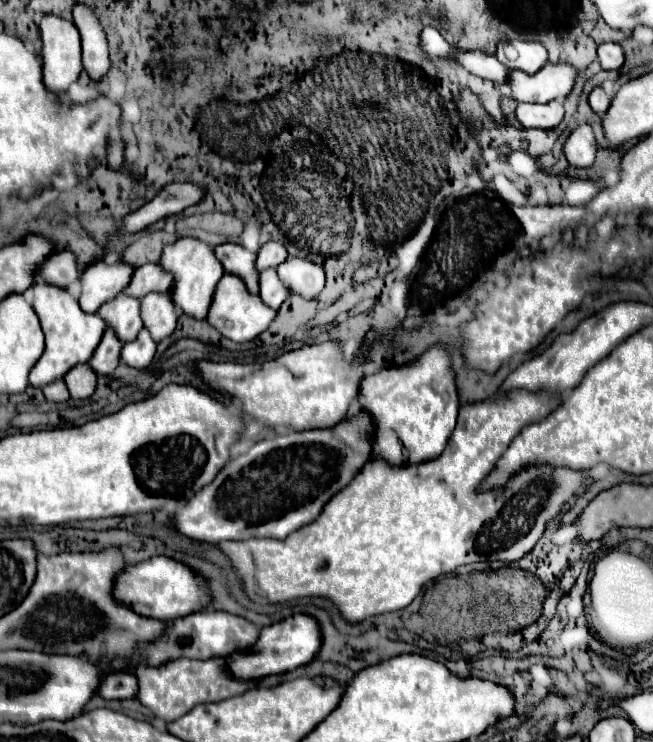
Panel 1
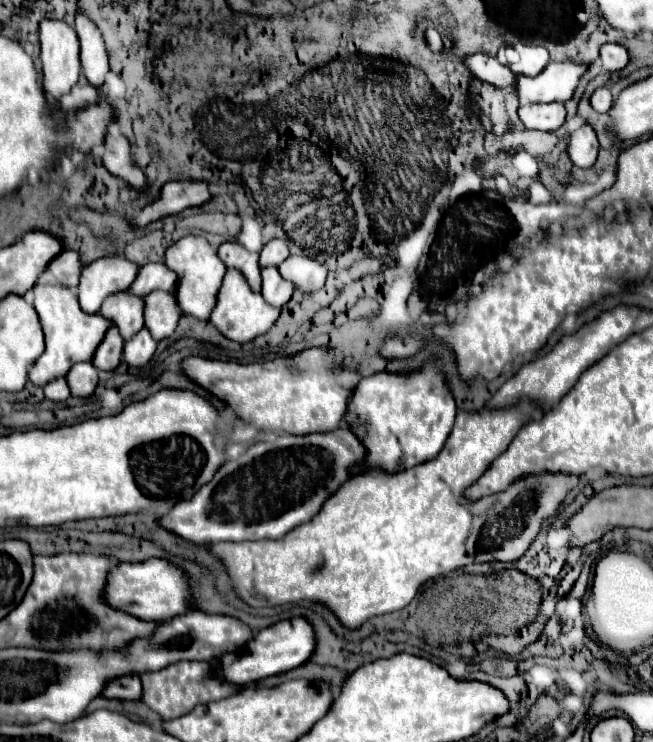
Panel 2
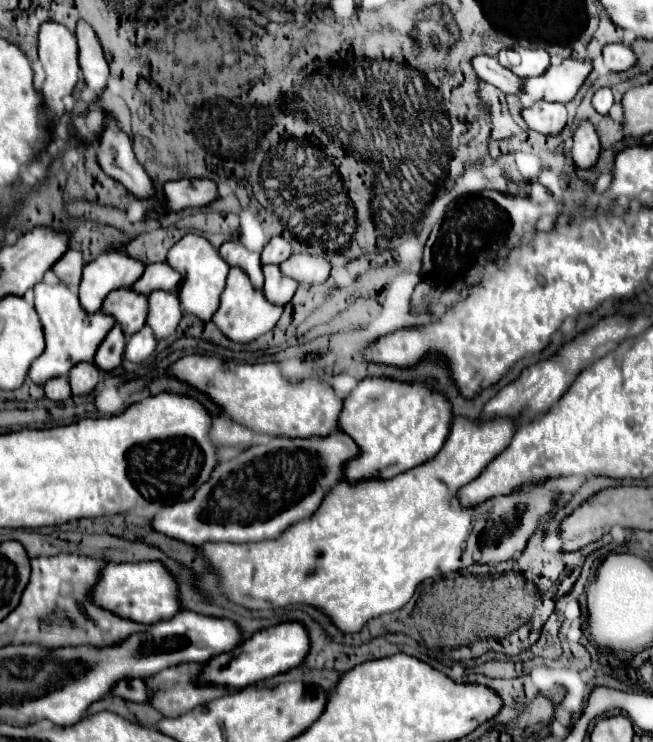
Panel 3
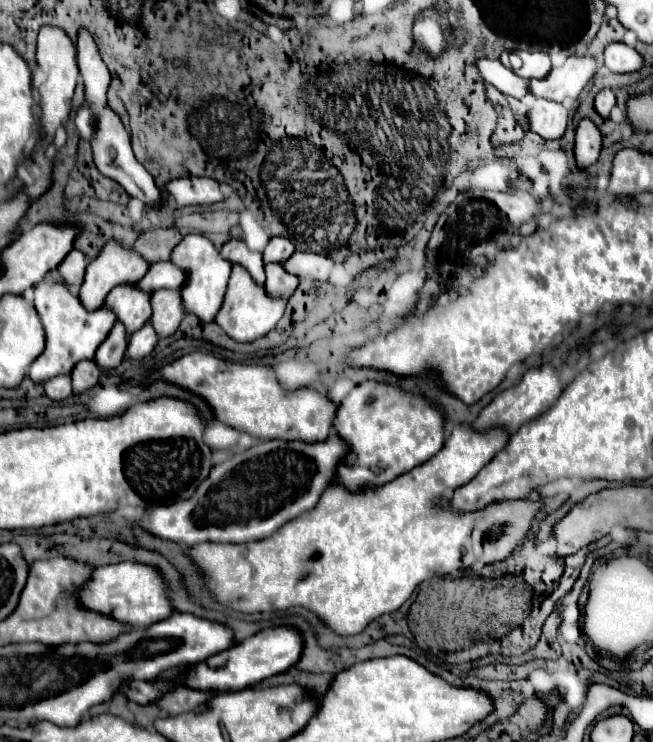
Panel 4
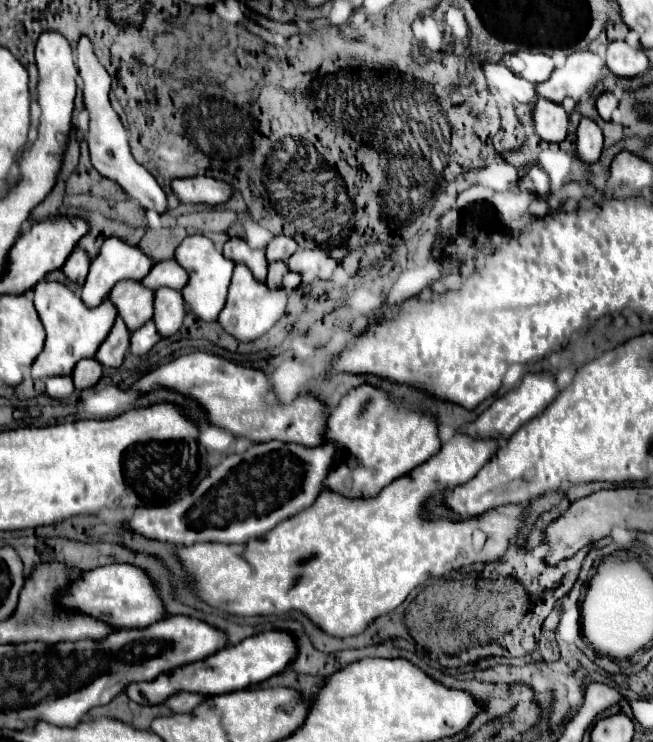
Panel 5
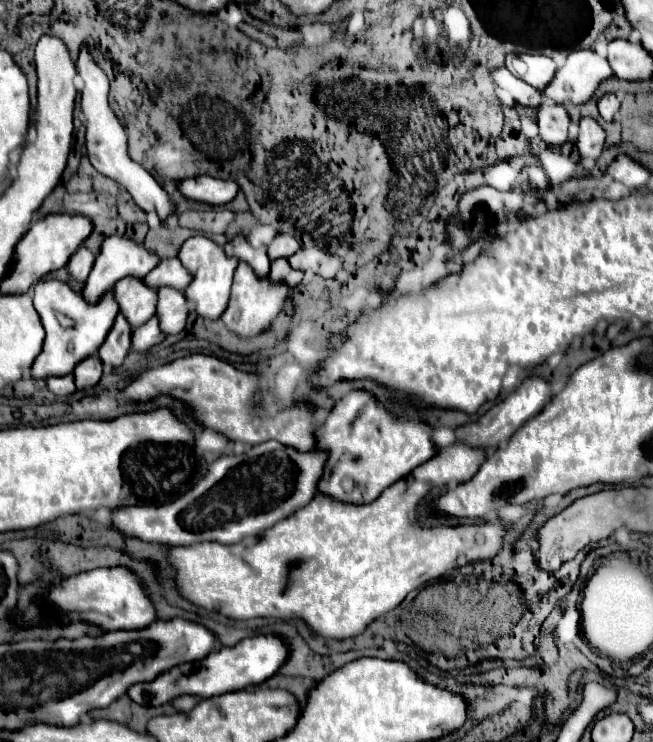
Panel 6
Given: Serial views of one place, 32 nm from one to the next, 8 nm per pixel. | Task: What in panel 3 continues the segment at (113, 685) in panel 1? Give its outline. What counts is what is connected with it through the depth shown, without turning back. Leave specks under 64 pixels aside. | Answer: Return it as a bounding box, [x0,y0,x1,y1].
[110,680,148,702]

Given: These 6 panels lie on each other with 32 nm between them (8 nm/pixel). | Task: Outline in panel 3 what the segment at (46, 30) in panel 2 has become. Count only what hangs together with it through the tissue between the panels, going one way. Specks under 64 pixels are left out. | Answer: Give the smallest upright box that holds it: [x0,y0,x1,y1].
[38,22,80,120]

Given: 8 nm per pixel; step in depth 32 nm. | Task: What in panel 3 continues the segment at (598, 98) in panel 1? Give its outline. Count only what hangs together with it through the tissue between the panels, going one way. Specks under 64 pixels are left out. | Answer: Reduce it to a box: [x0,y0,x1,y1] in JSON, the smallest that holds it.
[592,88,614,114]

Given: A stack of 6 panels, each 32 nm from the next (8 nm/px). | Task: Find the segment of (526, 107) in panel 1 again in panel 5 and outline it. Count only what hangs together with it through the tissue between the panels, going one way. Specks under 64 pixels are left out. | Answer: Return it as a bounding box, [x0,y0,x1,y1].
[532,98,568,142]

